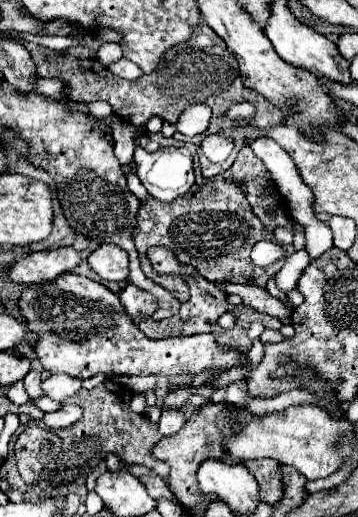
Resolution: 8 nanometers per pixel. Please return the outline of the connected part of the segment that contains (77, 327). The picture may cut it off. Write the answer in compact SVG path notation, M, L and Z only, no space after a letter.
M66 271L60 279L52 283L36 283L26 285L18 299L18 309L26 319L28 329L38 335L34 343L36 359L44 365L50 373L66 373L70 377L94 377L98 373L116 373L116 375L196 375L208 367L234 367L238 365L242 353L232 349L222 349L216 345L214 335L192 335L192 337L172 337L162 341L148 339L134 323L128 319L120 297L106 289L102 283L96 283L88 277L74 275Z

